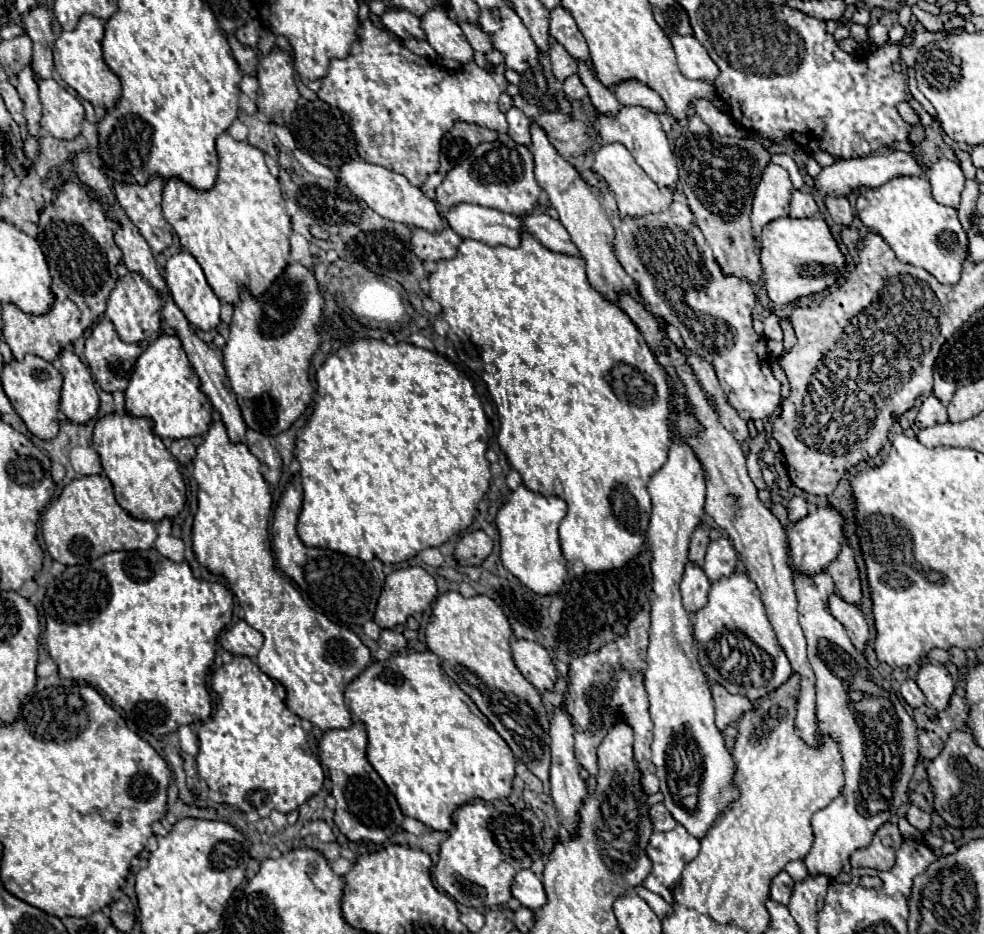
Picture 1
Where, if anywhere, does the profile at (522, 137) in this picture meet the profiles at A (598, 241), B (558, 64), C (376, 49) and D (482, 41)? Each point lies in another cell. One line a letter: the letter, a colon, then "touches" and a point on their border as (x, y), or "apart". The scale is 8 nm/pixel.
A: touches (530, 133)
B: apart
C: touches (506, 122)
D: apart

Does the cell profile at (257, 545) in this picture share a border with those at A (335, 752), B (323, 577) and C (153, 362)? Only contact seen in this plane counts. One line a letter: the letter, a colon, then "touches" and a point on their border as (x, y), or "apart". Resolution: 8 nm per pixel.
A: touches (337, 728)
B: touches (290, 579)
C: touches (209, 423)

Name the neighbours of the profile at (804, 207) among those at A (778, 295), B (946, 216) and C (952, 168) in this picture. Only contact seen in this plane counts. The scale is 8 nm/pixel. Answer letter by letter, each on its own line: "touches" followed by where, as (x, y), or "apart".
A: touches (802, 217)
B: apart
C: apart

